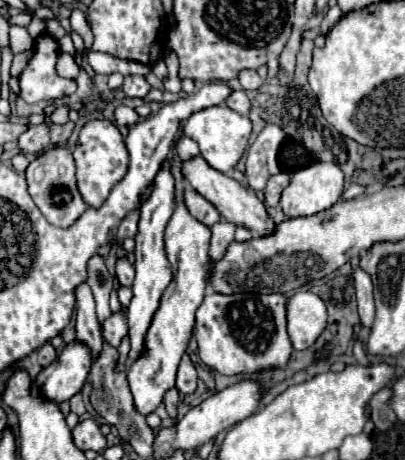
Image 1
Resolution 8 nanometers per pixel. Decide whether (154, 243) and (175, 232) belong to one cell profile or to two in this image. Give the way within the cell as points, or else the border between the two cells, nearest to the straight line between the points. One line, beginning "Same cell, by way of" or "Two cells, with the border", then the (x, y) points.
Two cells, with the border (161, 298), (164, 290), (172, 281), (172, 267), (167, 257), (164, 236), (166, 226), (169, 224), (170, 218), (176, 209), (174, 178)

